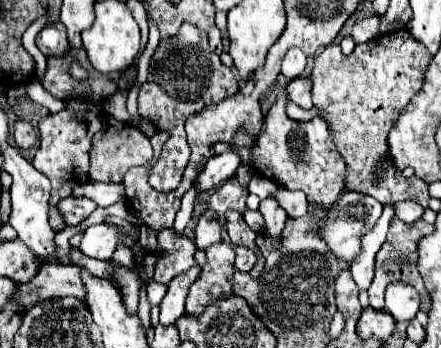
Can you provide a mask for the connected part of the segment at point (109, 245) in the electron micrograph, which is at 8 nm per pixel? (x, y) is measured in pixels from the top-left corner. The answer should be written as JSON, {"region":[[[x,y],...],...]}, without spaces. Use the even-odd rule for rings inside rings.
{"region":[[[95,224],[89,226],[85,230],[83,242],[79,244],[81,252],[89,258],[97,258],[97,260],[111,260],[113,252],[119,246],[119,238],[123,236],[123,244],[133,250],[133,244],[137,244],[133,234],[127,234],[123,228],[119,226],[107,226],[107,224]]]}

